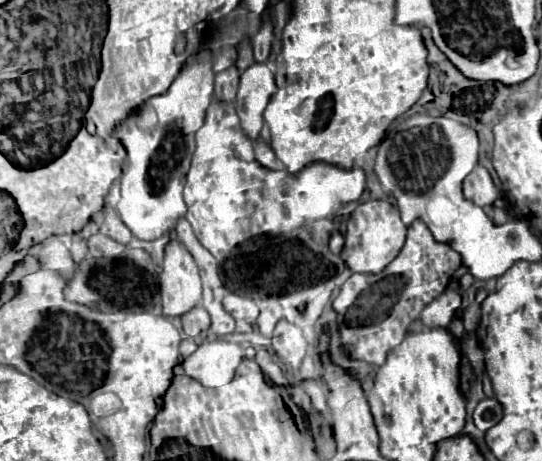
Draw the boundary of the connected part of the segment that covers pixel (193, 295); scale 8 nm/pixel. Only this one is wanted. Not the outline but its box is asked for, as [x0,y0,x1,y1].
[159,240,203,316]

